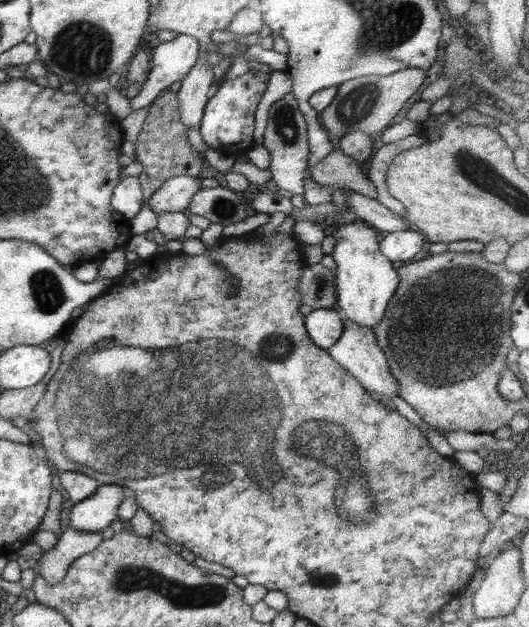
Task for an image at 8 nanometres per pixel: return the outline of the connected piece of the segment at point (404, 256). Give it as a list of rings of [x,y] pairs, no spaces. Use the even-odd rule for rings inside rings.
[[[415,231],[391,232],[378,243],[379,253],[387,261],[401,262],[413,258],[421,250],[423,238]]]

